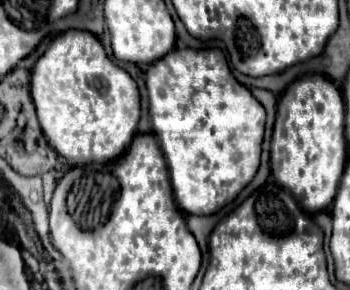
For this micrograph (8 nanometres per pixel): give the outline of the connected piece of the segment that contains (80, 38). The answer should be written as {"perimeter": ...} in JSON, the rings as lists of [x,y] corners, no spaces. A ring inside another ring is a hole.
{"perimeter":[[[67,30],[35,62],[31,98],[47,142],[69,164],[109,162],[129,148],[139,122],[139,90],[133,78],[115,66],[95,34]]]}

